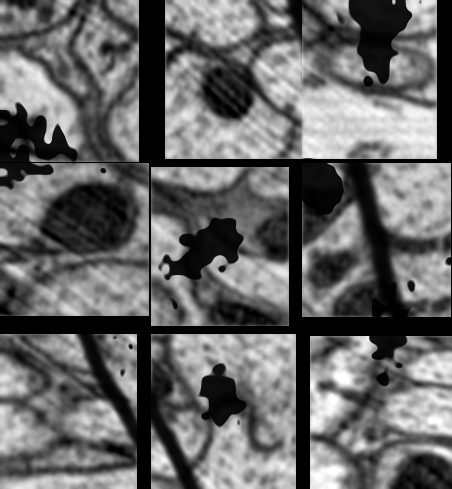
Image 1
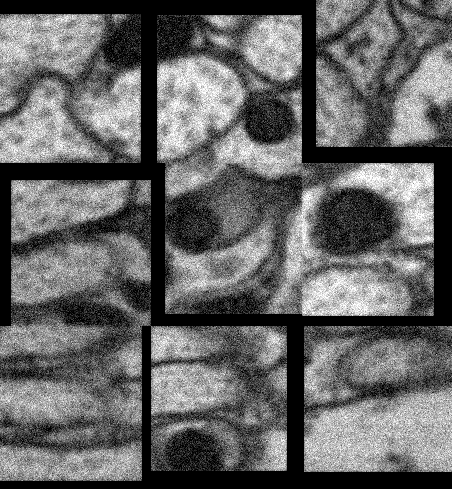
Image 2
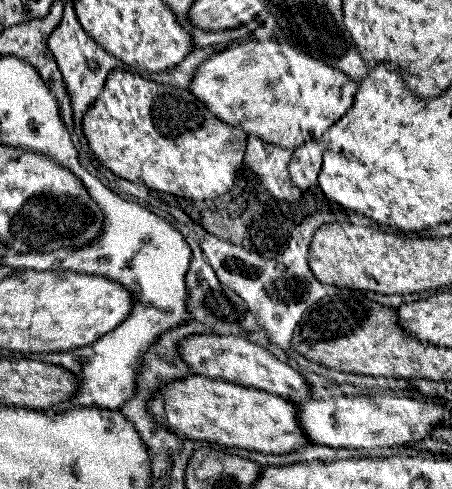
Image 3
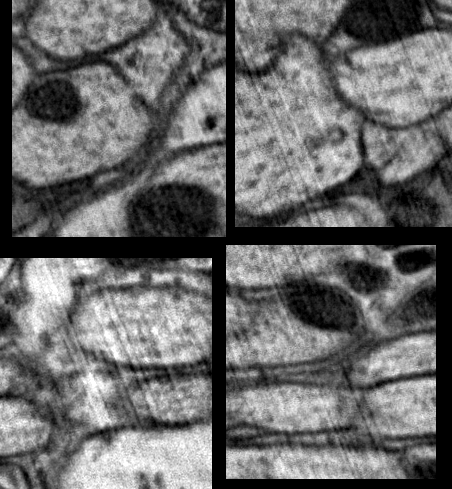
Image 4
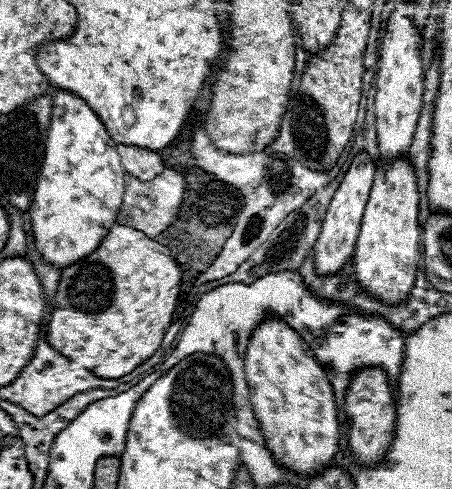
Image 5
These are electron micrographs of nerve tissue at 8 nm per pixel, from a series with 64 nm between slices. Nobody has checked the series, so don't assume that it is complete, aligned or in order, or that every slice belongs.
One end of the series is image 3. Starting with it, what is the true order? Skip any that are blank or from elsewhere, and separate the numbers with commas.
3, 4, 5, 2, 1

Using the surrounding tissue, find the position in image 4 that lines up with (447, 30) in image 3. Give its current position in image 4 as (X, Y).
(243, 0)

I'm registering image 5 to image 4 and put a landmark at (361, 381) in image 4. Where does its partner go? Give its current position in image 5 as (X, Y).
(367, 179)

